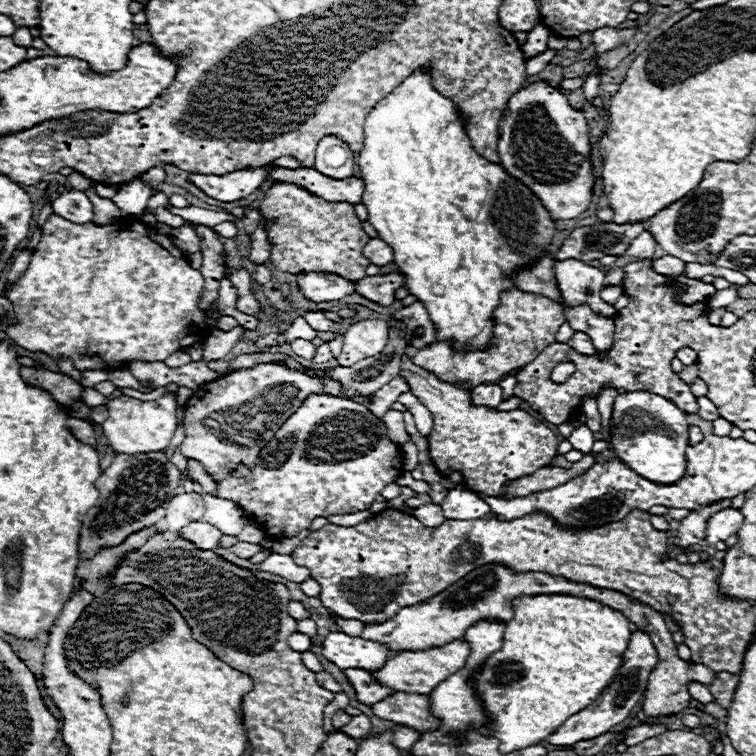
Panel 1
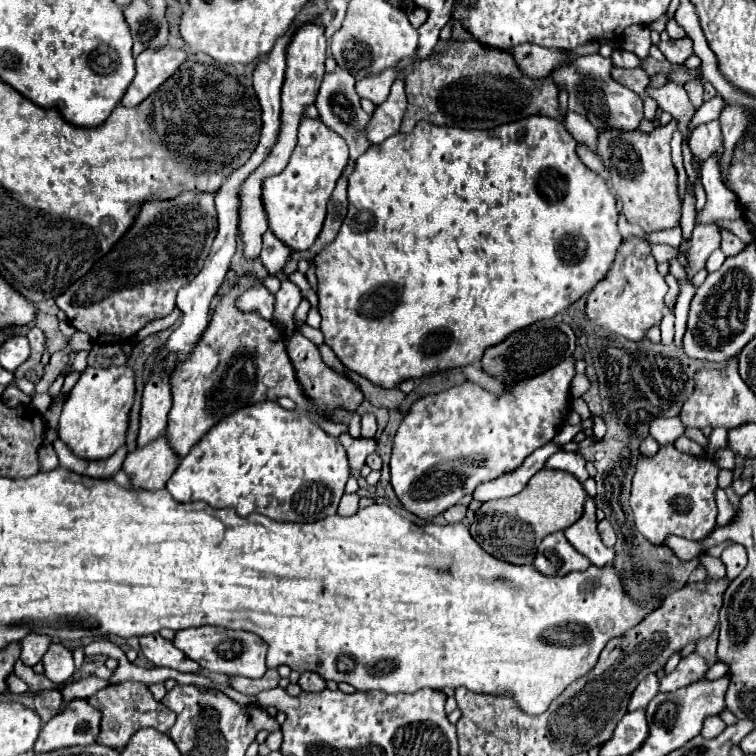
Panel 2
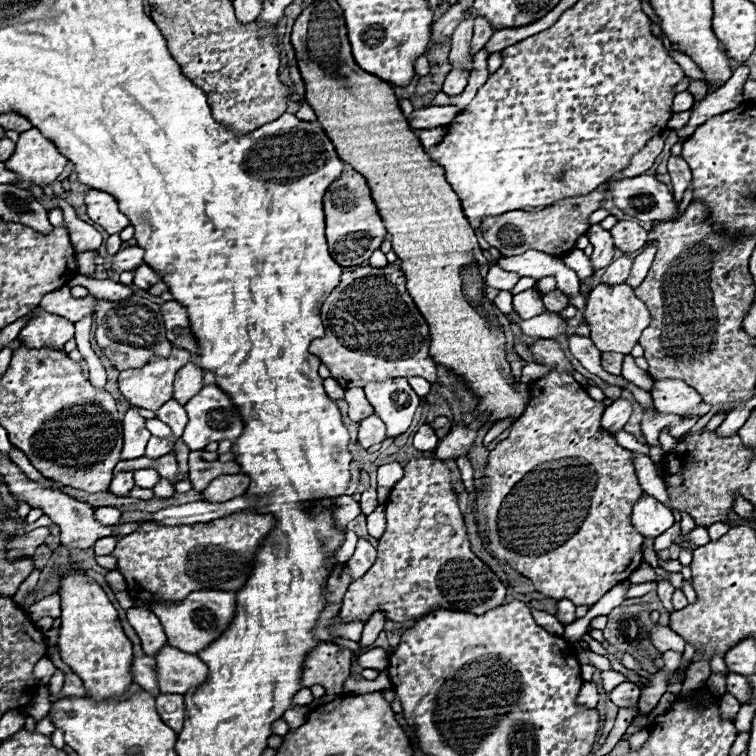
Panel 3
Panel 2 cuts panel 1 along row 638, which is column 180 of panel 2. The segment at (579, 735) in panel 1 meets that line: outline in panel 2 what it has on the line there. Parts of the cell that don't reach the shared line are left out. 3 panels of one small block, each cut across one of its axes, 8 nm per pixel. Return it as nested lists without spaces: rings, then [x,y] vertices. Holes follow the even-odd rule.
[[[204,626],[204,628],[186,628],[176,632],[172,644],[182,650],[190,660],[198,662],[202,668],[222,674],[236,674],[236,676],[248,676],[248,678],[260,678],[264,676],[266,668],[266,650],[268,646],[260,636],[244,630],[228,630],[228,628],[216,628],[216,626]]]

